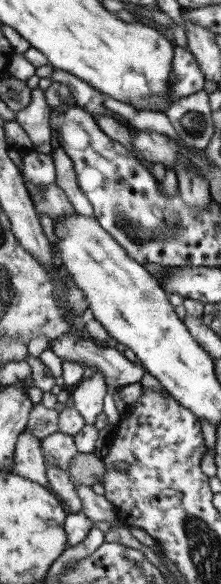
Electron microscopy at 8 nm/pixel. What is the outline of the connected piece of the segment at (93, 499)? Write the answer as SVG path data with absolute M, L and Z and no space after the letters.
M76 483L75 486L83 501L83 514L90 517L92 521L110 521L112 527L123 524L117 516L117 509L105 496L98 494L91 486L80 483Z

